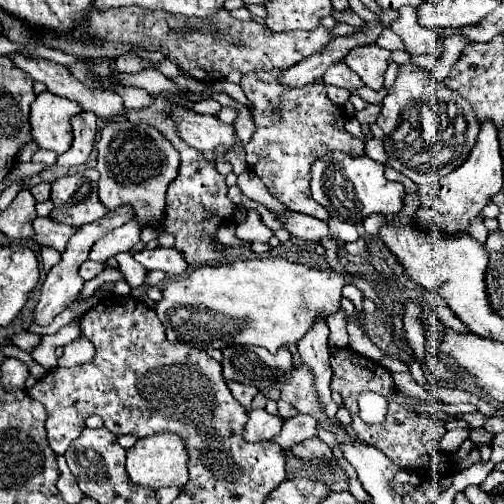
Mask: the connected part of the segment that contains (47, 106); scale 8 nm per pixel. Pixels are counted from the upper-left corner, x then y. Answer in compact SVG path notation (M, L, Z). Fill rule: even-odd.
M42 91L30 107L30 135L40 149L62 155L72 145L70 117L80 113L78 103Z

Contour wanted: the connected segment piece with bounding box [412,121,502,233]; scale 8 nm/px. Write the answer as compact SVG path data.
M482 123L476 147L472 149L466 163L454 169L450 175L442 177L434 185L420 187L422 203L414 215L414 225L420 231L442 231L442 233L464 233L470 221L482 215L482 209L492 201L496 193L502 191L502 157L496 127L492 123Z

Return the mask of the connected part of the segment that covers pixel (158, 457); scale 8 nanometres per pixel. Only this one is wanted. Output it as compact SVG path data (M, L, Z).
M164 431L160 435L138 439L136 445L128 449L126 457L128 457L126 471L130 479L138 485L160 489L166 485L186 485L188 483L188 451L184 447L184 439L172 431Z

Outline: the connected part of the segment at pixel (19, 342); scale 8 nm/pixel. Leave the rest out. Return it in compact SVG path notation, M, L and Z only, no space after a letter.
M22 331L22 333L18 333L18 335L14 335L14 345L16 347L20 347L22 351L26 351L26 353L32 353L38 345L40 345L40 341L42 341L42 335L38 335L38 333L32 333L32 331Z

